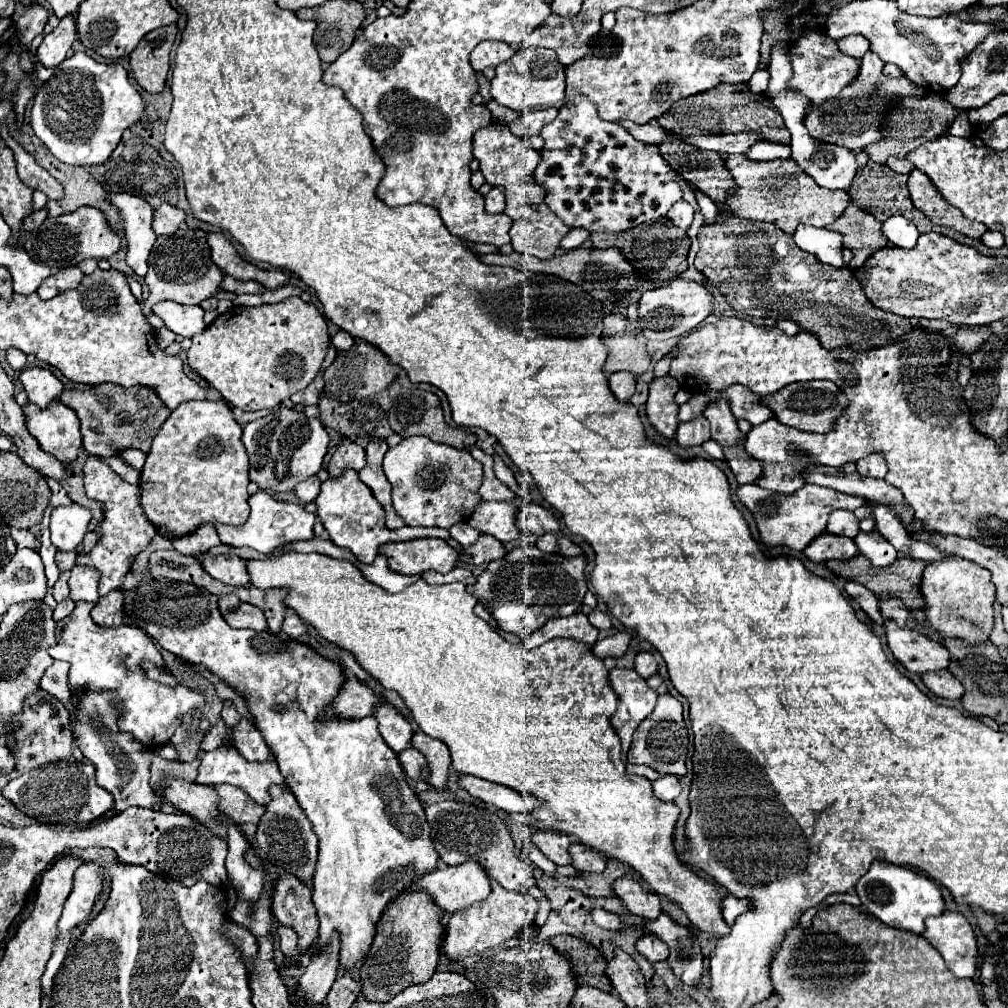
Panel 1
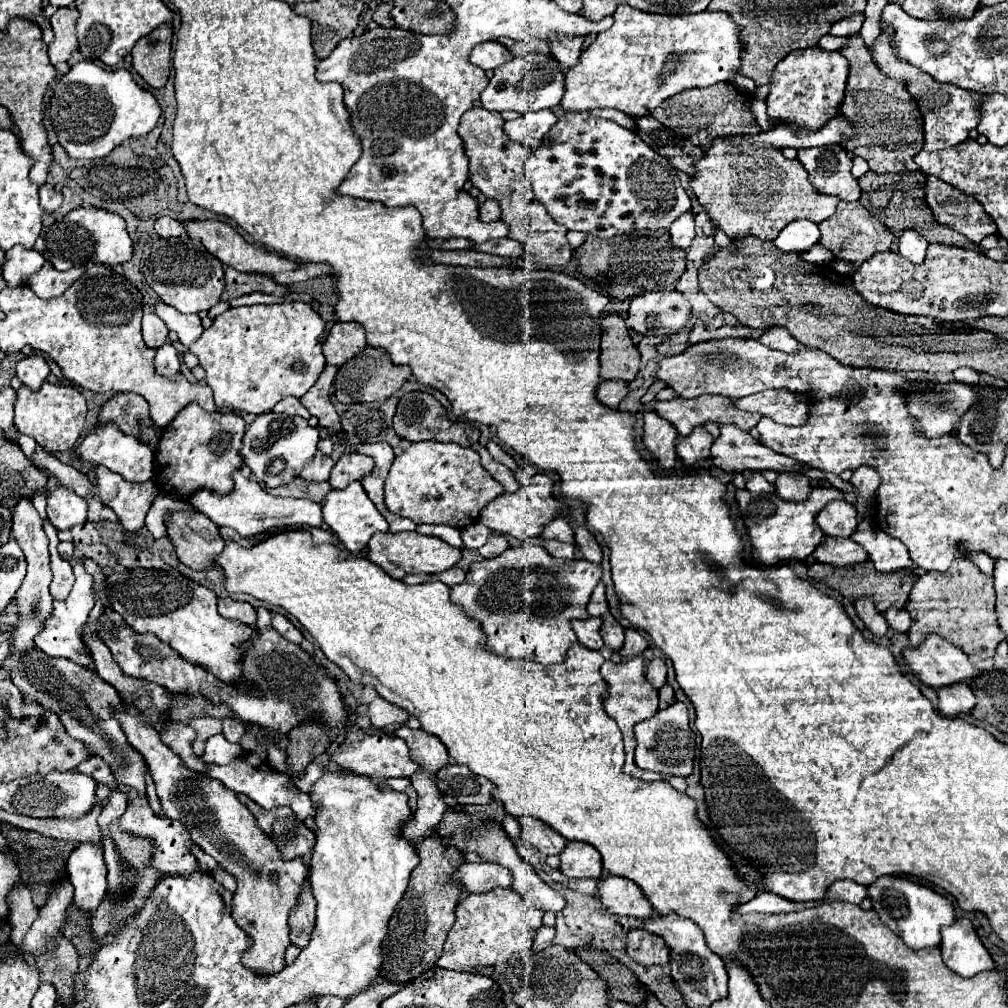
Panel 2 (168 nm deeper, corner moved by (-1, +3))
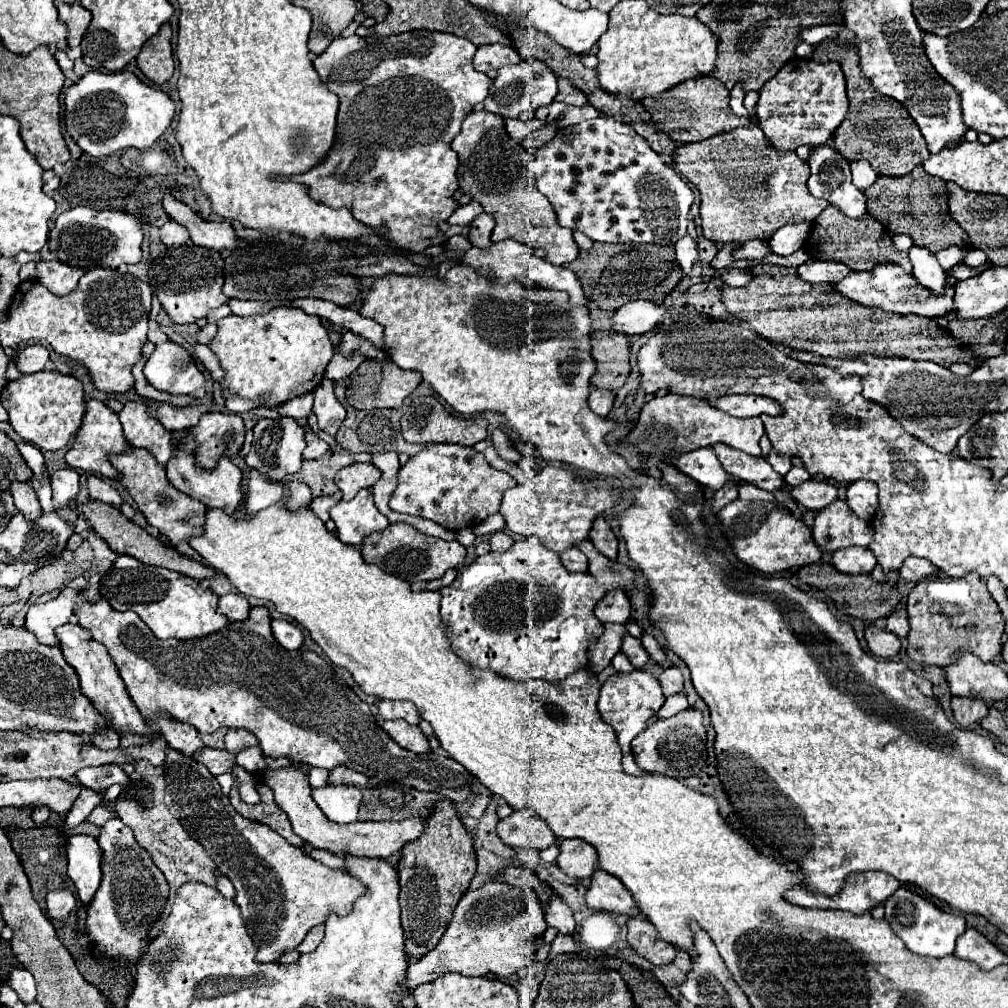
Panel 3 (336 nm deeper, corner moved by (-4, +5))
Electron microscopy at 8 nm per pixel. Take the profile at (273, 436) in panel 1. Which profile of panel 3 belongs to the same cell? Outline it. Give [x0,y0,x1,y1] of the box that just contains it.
[246,418,306,482]

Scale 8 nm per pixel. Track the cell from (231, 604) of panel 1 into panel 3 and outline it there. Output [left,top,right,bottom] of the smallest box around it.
[218,594,250,622]

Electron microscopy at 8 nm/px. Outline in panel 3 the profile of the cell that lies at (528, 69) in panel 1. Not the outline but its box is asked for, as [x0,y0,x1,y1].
[484,60,558,118]

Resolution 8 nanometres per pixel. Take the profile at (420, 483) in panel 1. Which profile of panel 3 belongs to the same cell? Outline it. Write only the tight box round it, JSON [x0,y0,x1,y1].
[388,444,516,532]

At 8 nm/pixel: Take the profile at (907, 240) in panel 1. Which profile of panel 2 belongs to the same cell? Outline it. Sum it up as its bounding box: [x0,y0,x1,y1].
[897,230,929,264]

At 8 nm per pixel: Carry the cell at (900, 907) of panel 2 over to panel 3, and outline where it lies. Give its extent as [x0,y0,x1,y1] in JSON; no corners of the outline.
[884,886,966,956]

